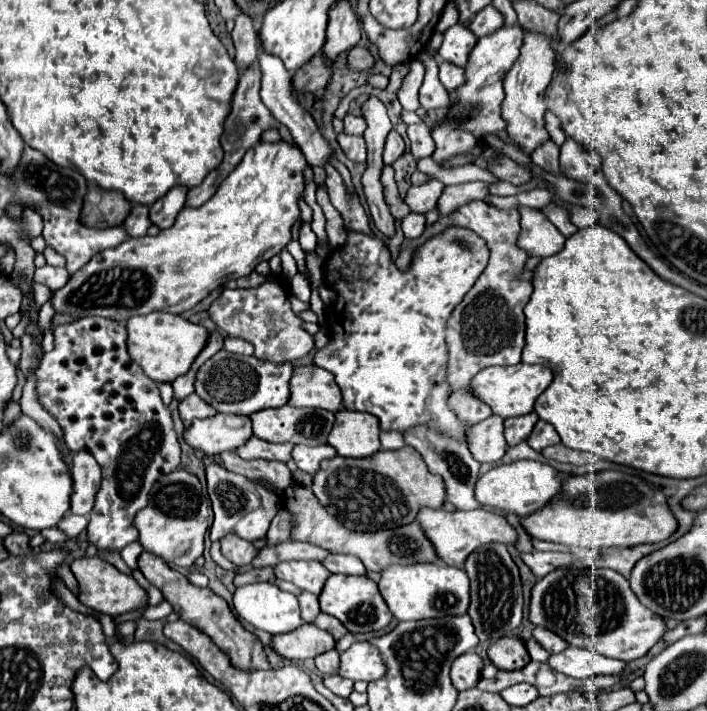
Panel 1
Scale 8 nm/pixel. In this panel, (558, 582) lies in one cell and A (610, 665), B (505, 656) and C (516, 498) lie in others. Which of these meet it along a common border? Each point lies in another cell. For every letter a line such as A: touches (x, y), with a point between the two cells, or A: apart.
A: touches (598, 653)
B: apart
C: apart

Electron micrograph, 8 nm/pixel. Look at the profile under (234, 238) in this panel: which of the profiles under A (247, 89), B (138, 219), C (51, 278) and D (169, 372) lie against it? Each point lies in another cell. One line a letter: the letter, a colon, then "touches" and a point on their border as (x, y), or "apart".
A: touches (225, 178)
B: touches (138, 236)
C: touches (64, 285)
D: touches (153, 312)

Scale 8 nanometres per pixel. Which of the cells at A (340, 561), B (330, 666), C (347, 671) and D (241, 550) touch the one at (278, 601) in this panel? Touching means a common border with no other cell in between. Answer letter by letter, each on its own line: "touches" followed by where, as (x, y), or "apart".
A: apart
B: apart
C: apart
D: apart

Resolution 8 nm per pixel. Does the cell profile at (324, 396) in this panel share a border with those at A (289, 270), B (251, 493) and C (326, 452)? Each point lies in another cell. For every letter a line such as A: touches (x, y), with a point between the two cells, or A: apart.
A: apart
B: apart
C: apart

